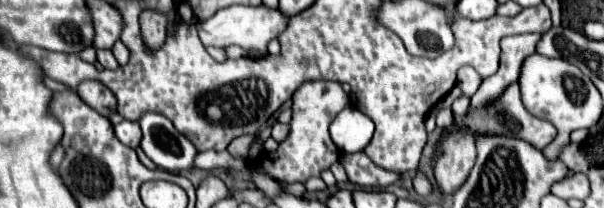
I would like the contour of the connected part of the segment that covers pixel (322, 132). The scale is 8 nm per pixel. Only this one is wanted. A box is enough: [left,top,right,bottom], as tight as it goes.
[234,81,350,183]

